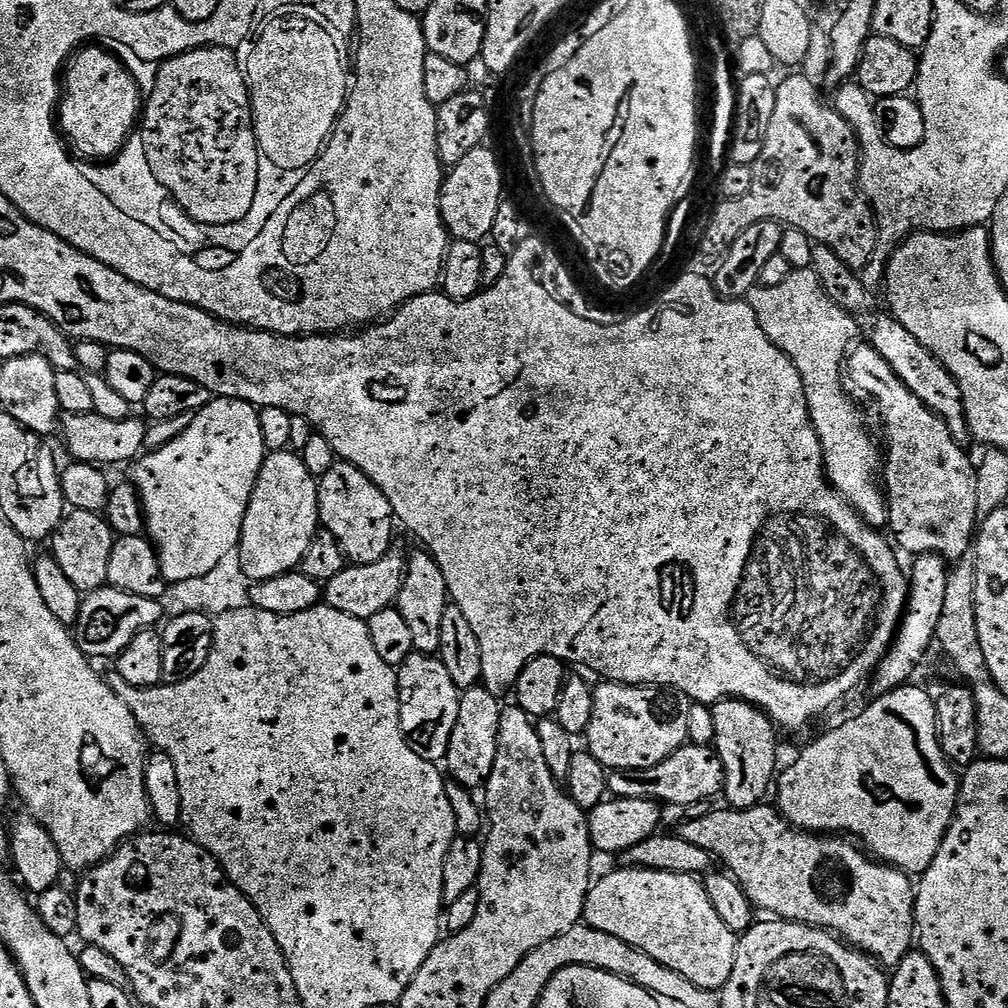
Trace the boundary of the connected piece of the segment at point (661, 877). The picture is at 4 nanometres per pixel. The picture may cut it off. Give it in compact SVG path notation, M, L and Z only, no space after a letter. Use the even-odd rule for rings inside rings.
M631 866L621 869L589 887L588 897L584 899L583 923L644 952L694 986L708 992L723 989L736 961L738 936L718 918L707 887L697 877L686 874Z

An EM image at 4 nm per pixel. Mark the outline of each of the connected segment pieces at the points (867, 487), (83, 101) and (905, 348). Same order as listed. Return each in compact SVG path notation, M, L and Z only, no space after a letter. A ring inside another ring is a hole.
M812 268L793 270L786 278L786 282L782 282L782 286L753 288L746 297L746 303L754 310L770 342L777 344L794 362L804 383L808 417L812 420L812 428L816 431L817 439L820 440L820 451L824 455L824 470L829 485L841 494L874 491L878 488L878 444L877 441L876 444L872 441L871 434L864 429L864 420L856 409L859 408L857 401L845 392L842 379L844 357L850 345L857 339L855 338L857 317L846 309L840 308L827 296Z
M92 48L92 54L82 54L74 70L70 70L70 94L64 96L62 104L68 148L84 156L88 184L96 182L98 154L110 154L120 146L128 126L138 118L138 108L148 110L146 104L156 94L154 86L150 86L148 92L134 92L134 80L124 72L124 68L96 50L100 48Z
M887 313L878 315L870 330L869 343L894 370L897 378L926 405L947 426L953 439L962 442L967 439L967 420L963 412L960 388L953 378L933 357L928 356L922 346L908 330Z

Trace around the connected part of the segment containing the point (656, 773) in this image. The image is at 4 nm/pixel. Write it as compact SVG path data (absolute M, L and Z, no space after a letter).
M685 742L678 751L670 754L658 766L653 768L618 768L607 773L607 791L616 798L646 798L661 805L677 804L688 808L691 804L700 804L722 788L720 760L711 747L703 744Z

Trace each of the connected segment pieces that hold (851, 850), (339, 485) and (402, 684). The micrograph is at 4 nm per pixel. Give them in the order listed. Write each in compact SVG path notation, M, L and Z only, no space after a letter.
M764 807L712 812L709 816L700 816L682 825L678 828L678 835L686 842L706 850L719 863L721 860L725 864L721 865L739 884L749 903L757 909L765 908L773 917L790 920L794 924L822 928L881 965L899 964L914 944L916 898L913 881L912 884L908 881L911 880L909 873L877 862L871 855L861 851L851 839L793 828L775 807Z
M338 462L318 480L318 510L323 531L338 538L340 549L352 564L378 562L393 547L394 517L386 494L362 470L347 462Z
M413 652L396 668L396 681L400 691L400 729L406 746L426 758L440 762L448 755L448 746L454 726L458 722L461 689L456 687L454 678L446 671L446 666L436 656L424 656Z

